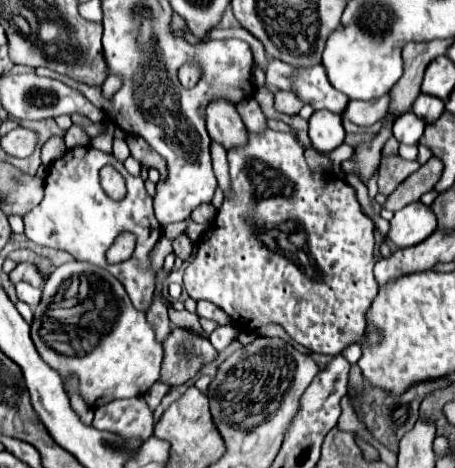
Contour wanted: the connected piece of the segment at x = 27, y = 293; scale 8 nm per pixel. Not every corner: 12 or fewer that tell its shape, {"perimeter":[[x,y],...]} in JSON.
{"perimeter":[[18,283],[16,295],[32,309],[40,301],[40,289]]}

